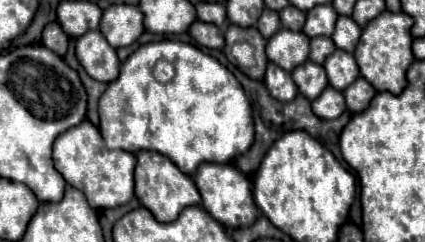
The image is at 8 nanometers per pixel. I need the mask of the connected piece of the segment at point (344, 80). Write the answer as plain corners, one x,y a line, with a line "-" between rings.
336,49
324,63
326,73
328,73
328,81
330,87
334,87
336,91
344,91
350,83
354,83
354,79
358,79
358,65
354,61
352,53
340,51

